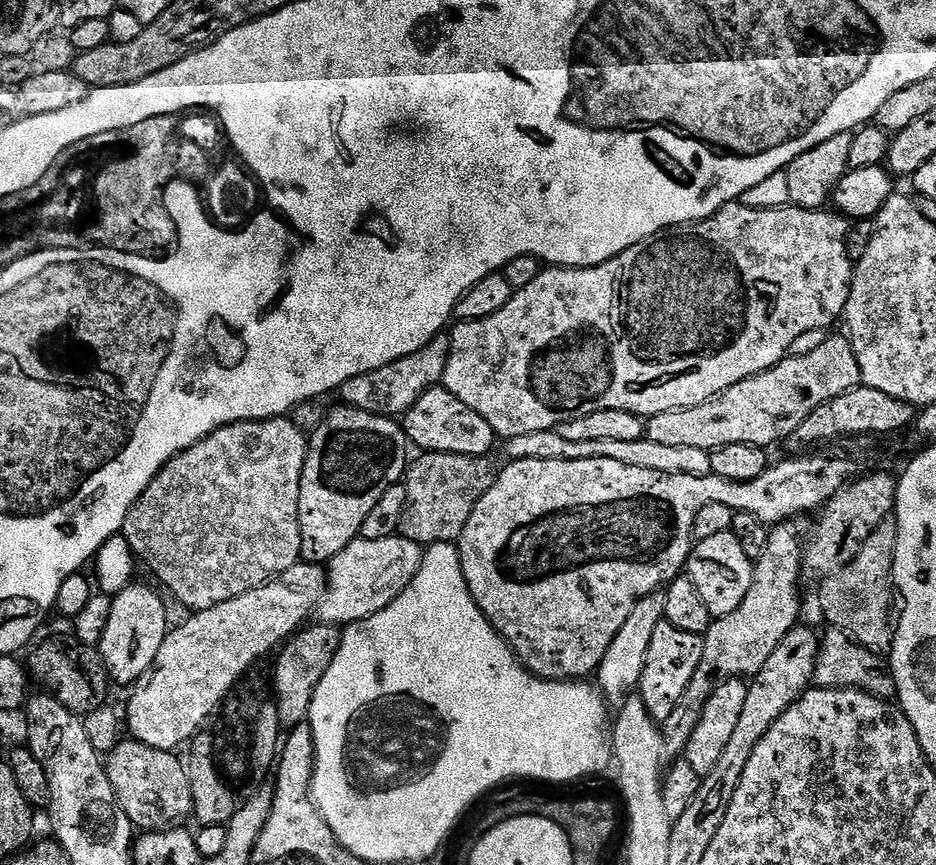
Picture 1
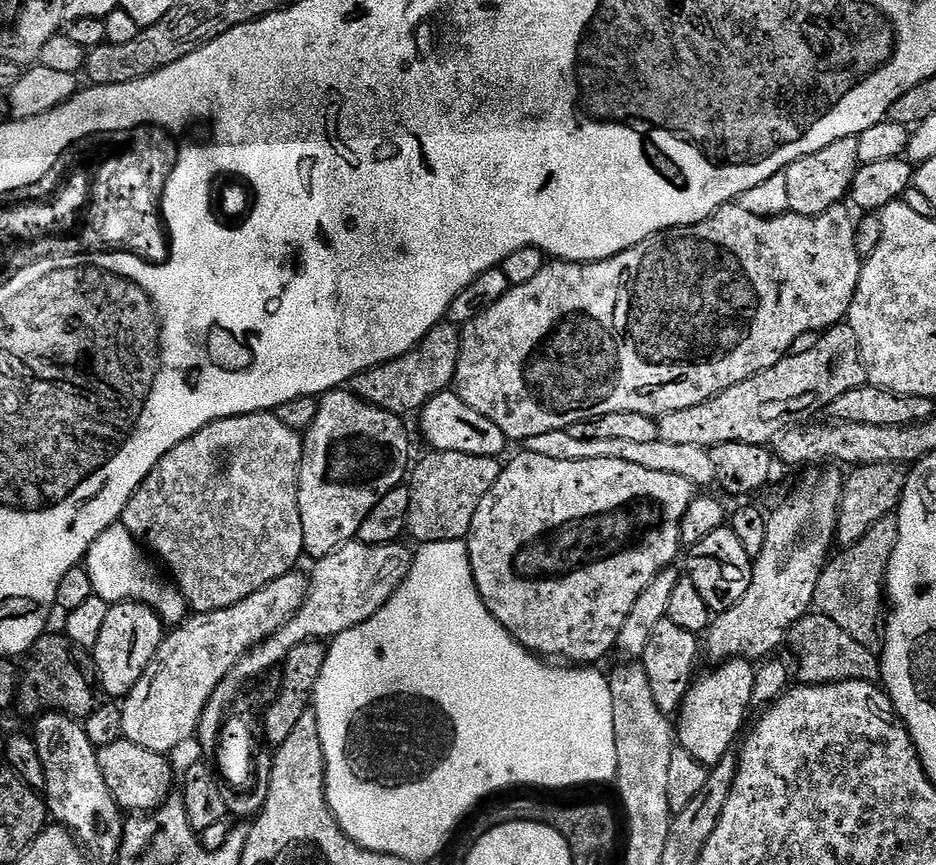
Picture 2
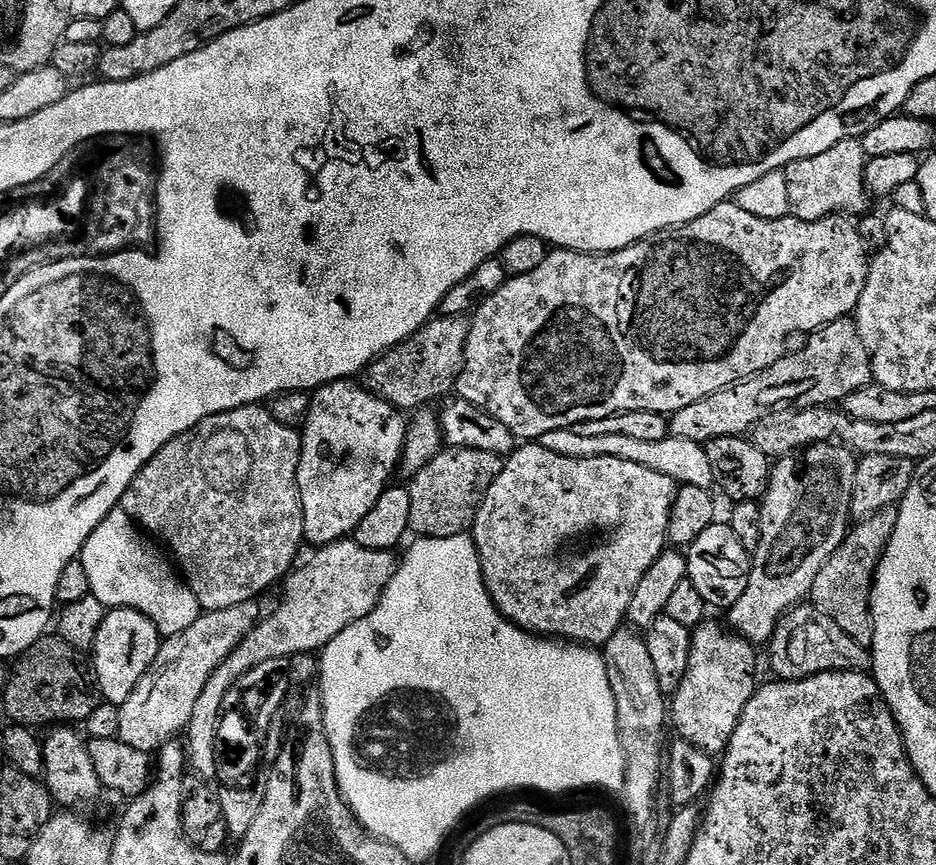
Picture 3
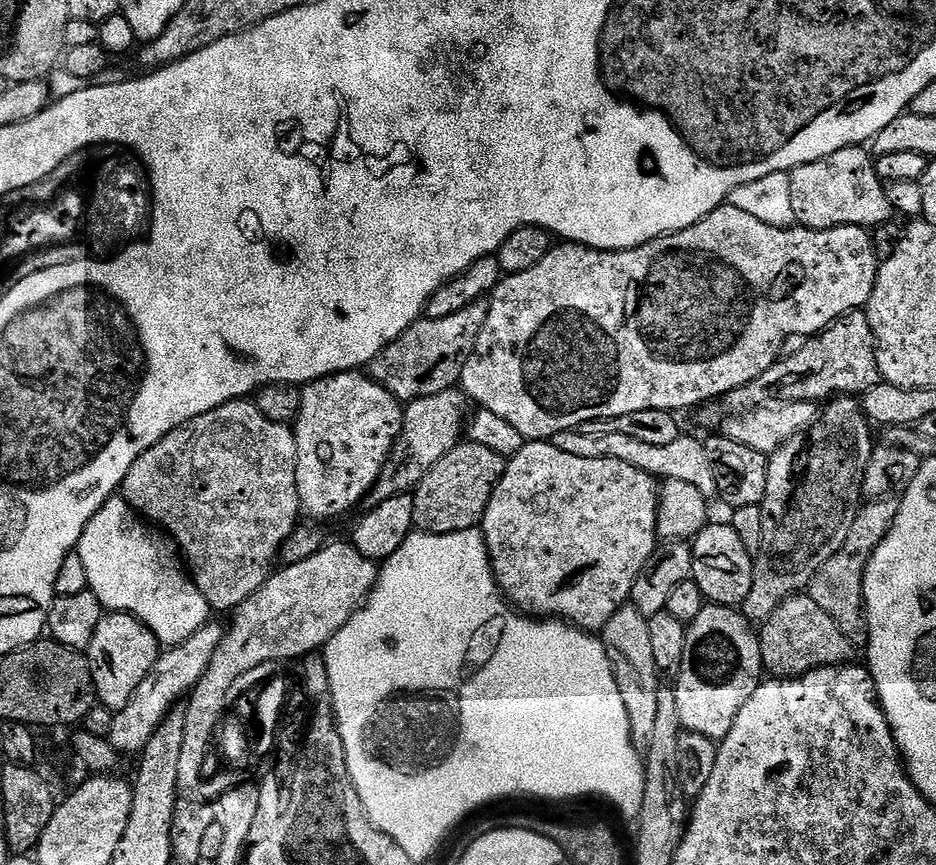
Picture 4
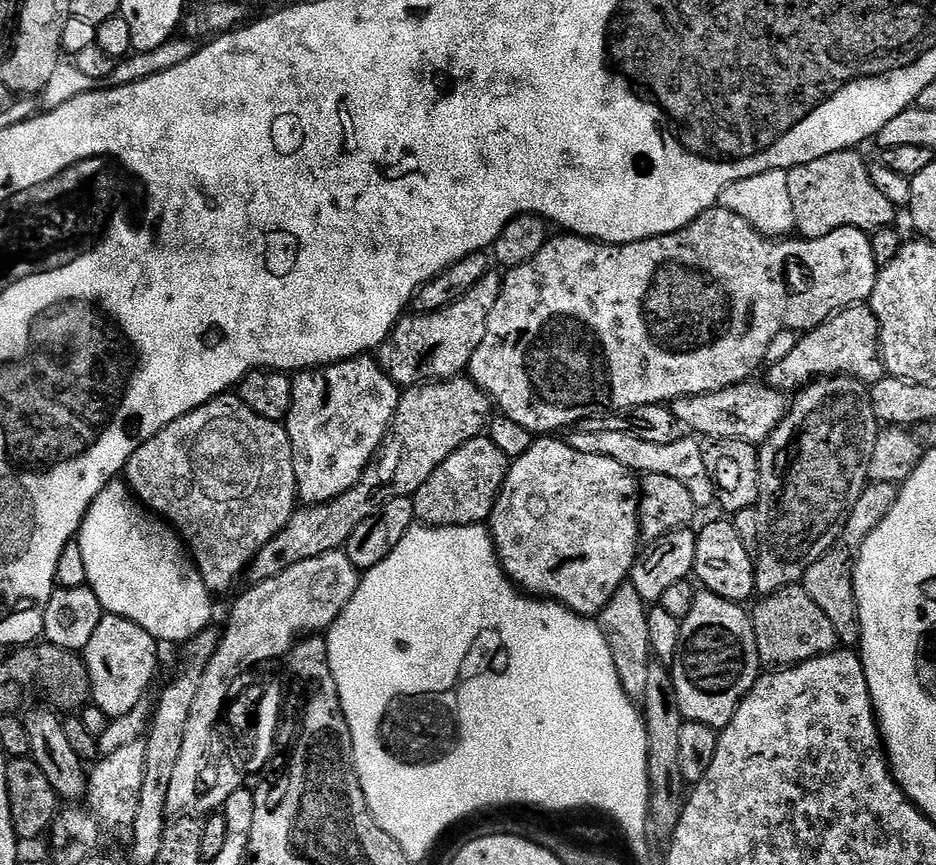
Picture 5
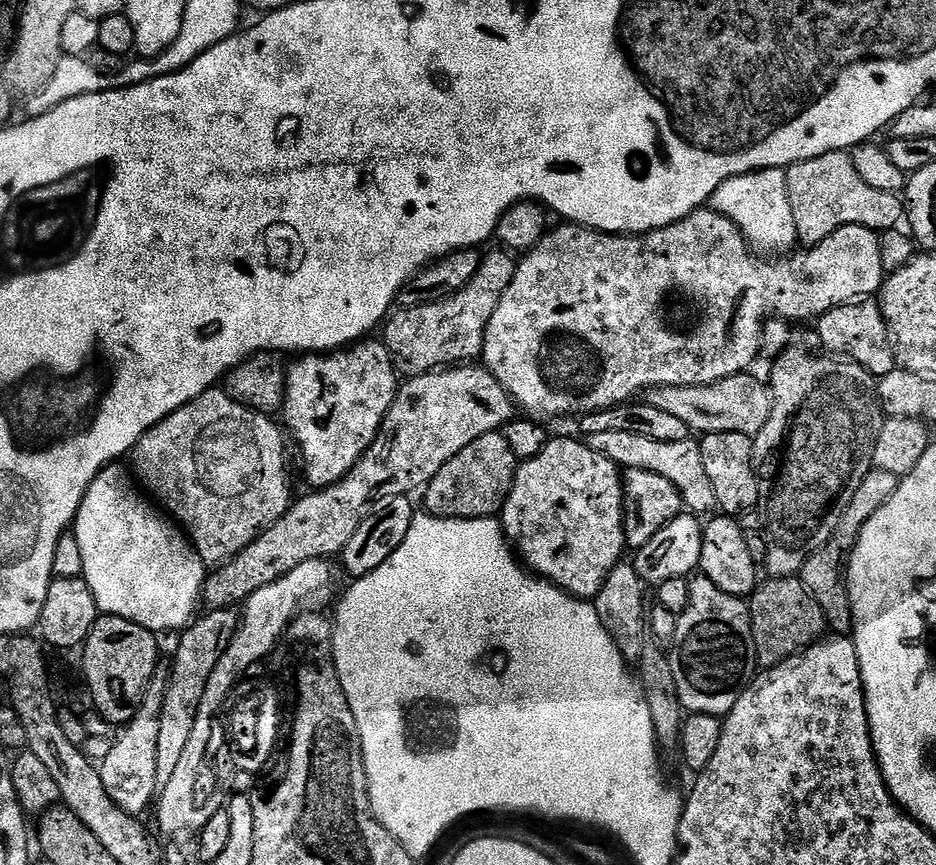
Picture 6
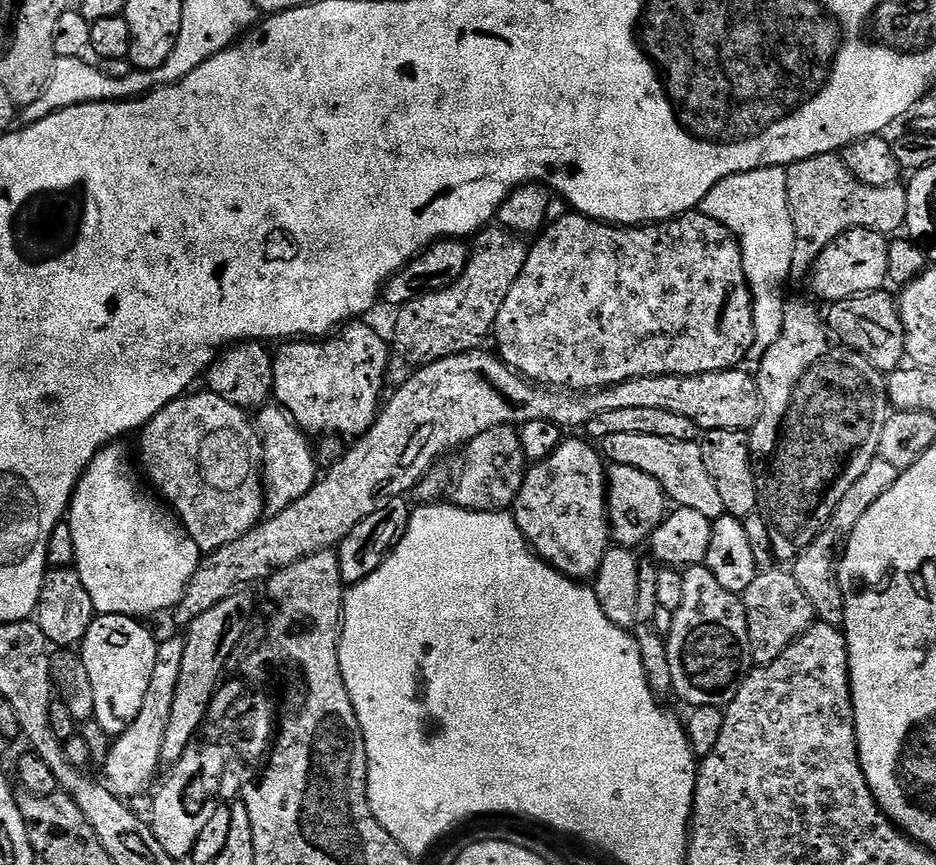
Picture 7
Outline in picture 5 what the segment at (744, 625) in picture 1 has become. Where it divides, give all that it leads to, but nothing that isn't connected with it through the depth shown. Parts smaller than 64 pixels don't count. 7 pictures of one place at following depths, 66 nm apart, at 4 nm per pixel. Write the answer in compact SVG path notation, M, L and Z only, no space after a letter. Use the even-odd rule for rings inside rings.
M826 376L819 380L813 380L811 384L804 385L791 397L790 407L785 411L784 419L778 422L778 426L770 434L770 438L758 448L760 454L760 504L762 505L760 523L764 525L765 530L760 542L760 553L754 557L754 563L756 566L756 592L761 597L774 594L783 588L789 588L792 584L800 584L806 570L810 570L810 566L814 566L814 562L818 562L818 558L822 558L822 554L826 554L840 541L842 530L850 518L850 510L854 510L854 502L858 502L858 498L870 483L868 478L870 454L874 454L874 442L881 430L881 425L872 409L872 393L869 385L865 381L855 380L853 376Z

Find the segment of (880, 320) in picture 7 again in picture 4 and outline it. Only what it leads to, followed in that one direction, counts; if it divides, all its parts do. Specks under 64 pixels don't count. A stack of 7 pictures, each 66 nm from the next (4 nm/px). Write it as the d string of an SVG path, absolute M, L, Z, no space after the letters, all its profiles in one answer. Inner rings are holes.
M861 310L847 312L829 328L816 333L808 339L802 350L798 350L798 354L777 360L755 384L747 384L736 392L729 392L723 397L722 405L725 408L723 411L728 414L737 411L736 404L741 404L739 407L744 410L754 408L758 403L756 390L768 400L824 402L837 394L863 394L878 383L881 383L881 378L876 361L876 343L870 330L868 313Z

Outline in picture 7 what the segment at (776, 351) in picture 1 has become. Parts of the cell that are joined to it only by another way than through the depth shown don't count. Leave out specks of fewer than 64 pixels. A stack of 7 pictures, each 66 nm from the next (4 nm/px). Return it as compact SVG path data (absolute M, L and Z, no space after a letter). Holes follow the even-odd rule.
M699 210L675 216L672 220L639 226L606 224L602 220L591 220L588 216L567 215L558 217L556 221L553 219L531 241L526 266L522 266L518 282L510 286L510 294L506 294L506 302L502 302L502 310L498 310L494 329L497 348L495 351L504 363L510 365L515 372L519 372L525 380L553 390L571 390L575 393L595 392L598 388L609 388L630 378L643 376L701 376L711 372L726 372L729 368L745 363L748 352L752 349L754 336L752 291L748 289L740 244L736 237L730 234L730 230L722 226L722 222L714 222L714 218ZM851 228L844 232L816 260L810 269L812 292L827 302L849 300L867 292L881 291L889 283L888 245L889 237L874 228Z

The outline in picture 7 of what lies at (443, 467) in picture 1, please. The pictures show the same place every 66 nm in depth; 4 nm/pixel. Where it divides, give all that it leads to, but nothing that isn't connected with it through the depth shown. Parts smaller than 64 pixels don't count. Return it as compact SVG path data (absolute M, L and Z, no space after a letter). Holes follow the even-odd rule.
M503 424L494 426L494 430L486 430L478 434L467 444L463 451L464 465L460 468L460 477L455 477L454 483L450 488L451 503L458 508L465 508L471 512L506 512L515 505L518 494L522 490L522 461L524 460L524 451L520 448L520 434L513 425Z

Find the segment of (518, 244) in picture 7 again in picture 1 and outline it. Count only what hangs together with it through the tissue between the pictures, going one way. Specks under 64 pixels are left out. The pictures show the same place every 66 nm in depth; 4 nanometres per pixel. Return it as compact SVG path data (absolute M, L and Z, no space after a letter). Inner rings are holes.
M441 334L435 336L430 343L422 346L414 354L406 354L406 358L398 358L378 370L370 370L366 374L358 374L358 378L350 378L338 389L345 405L366 410L370 414L403 418L427 391L437 387L446 374L446 364L450 354L449 337Z

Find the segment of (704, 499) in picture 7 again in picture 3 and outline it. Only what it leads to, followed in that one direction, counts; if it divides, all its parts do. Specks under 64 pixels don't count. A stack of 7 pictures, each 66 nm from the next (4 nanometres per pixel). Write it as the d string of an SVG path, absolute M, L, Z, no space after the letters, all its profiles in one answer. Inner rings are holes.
M572 428L550 430L550 434L542 434L538 442L550 454L562 454L562 458L622 458L626 462L638 462L638 466L646 466L646 470L654 470L658 474L666 474L666 478L675 480L677 485L698 486L711 489L715 485L714 469L710 466L710 458L706 458L704 445L690 442L686 438L669 435L662 442L641 442L634 438L626 438L622 434L602 434L594 438L586 438L586 434L574 434Z

